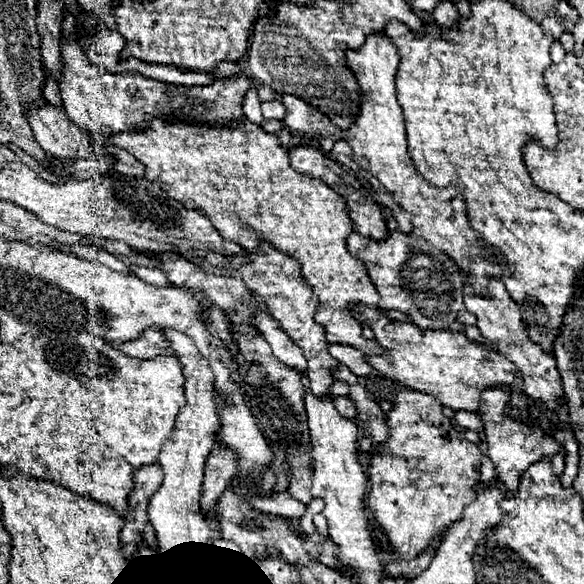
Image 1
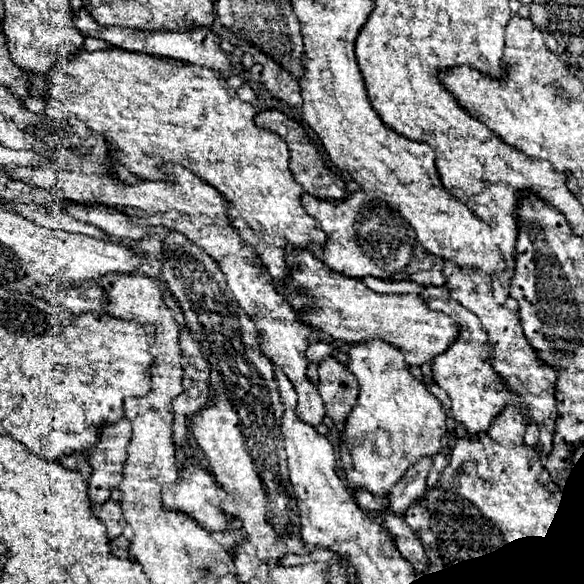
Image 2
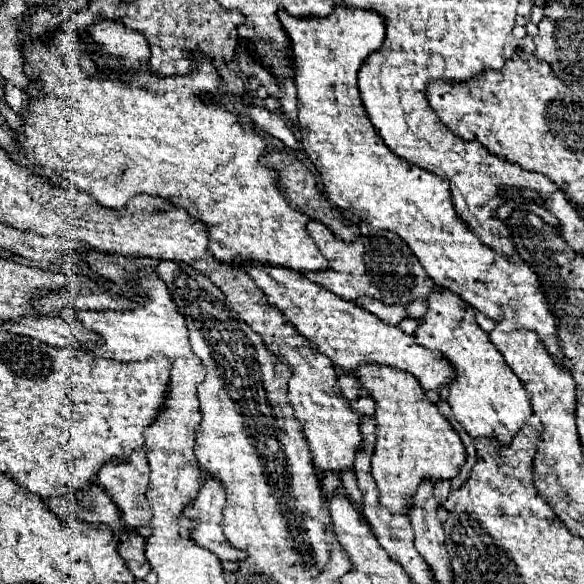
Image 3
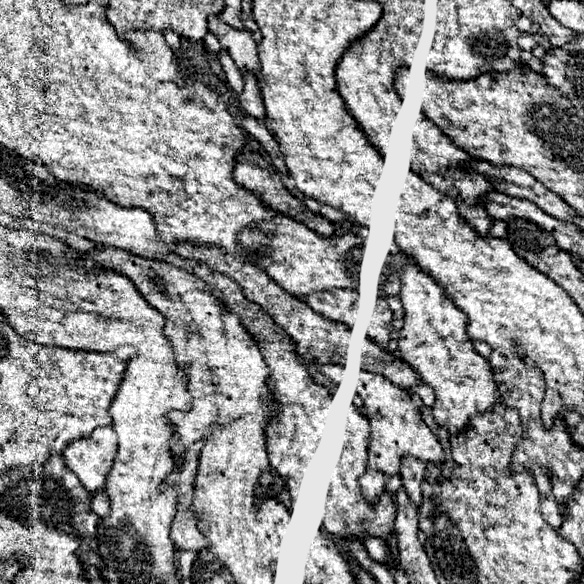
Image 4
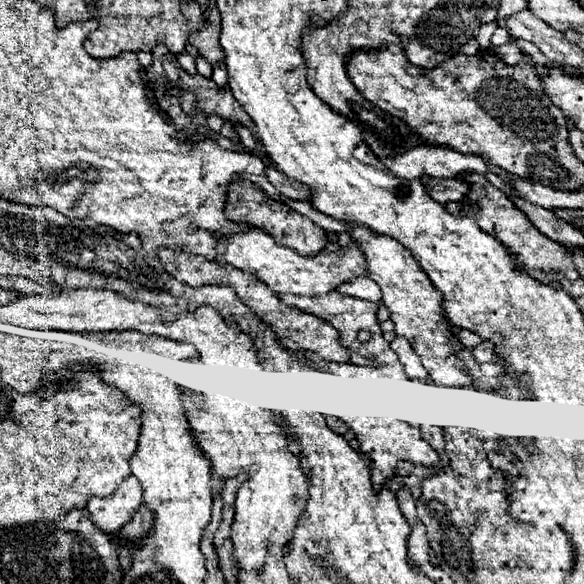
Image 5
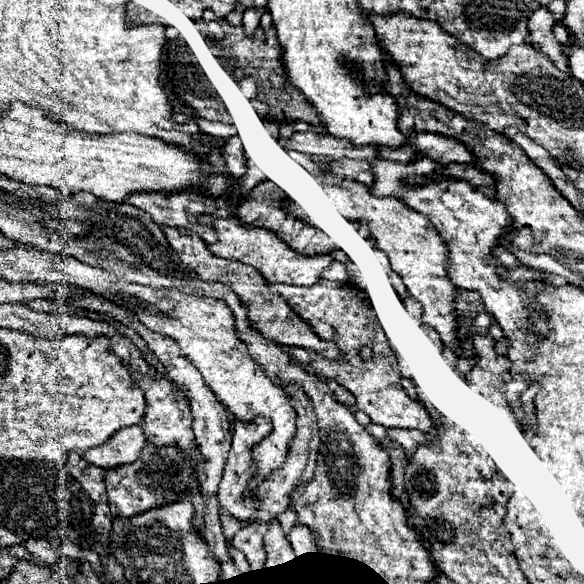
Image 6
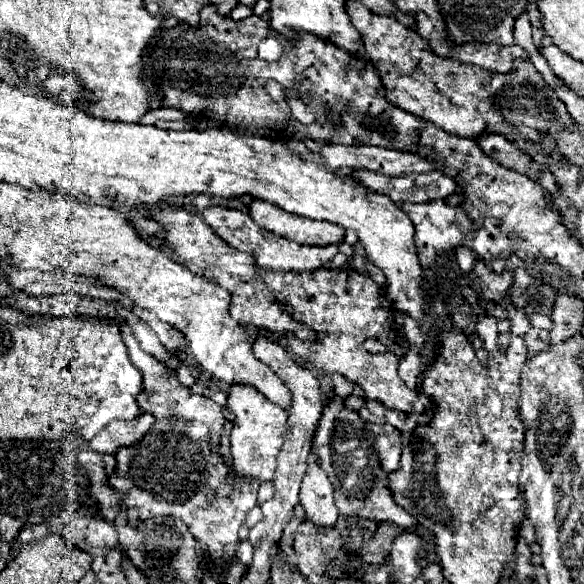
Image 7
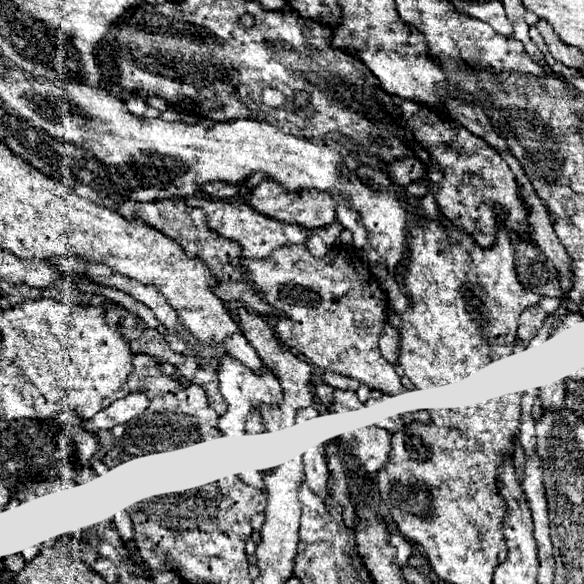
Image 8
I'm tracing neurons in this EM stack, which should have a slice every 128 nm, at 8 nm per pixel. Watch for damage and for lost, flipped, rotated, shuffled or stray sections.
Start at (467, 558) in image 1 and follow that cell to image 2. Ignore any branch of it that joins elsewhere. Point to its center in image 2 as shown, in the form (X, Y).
(418, 517)

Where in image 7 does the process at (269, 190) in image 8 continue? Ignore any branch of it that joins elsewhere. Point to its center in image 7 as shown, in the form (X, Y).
(302, 230)

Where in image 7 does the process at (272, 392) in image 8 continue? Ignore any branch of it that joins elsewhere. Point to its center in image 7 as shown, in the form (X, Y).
(260, 427)

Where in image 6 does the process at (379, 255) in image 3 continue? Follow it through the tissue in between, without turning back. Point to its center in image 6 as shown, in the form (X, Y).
(253, 247)

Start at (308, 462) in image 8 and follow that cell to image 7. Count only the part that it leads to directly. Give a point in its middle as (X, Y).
(317, 495)

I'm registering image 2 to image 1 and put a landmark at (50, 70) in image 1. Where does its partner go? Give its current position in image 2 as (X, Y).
(12, 34)

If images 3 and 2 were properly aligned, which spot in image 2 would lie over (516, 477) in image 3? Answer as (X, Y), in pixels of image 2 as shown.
(496, 444)

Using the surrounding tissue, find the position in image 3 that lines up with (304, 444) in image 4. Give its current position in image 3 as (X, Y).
(340, 442)

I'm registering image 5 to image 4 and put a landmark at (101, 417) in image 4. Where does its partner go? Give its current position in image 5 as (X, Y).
(122, 476)

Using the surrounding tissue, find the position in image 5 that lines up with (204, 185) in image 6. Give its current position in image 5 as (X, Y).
(184, 194)

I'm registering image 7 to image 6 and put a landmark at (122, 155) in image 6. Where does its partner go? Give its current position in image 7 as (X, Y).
(129, 148)

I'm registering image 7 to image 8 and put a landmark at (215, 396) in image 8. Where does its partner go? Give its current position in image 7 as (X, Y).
(220, 411)

